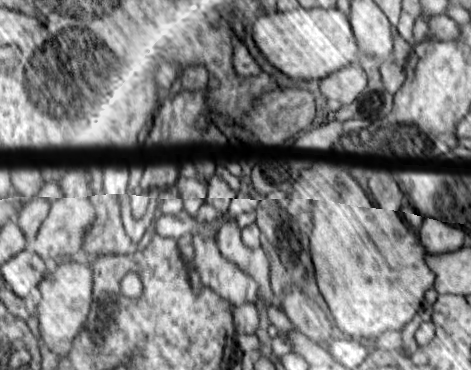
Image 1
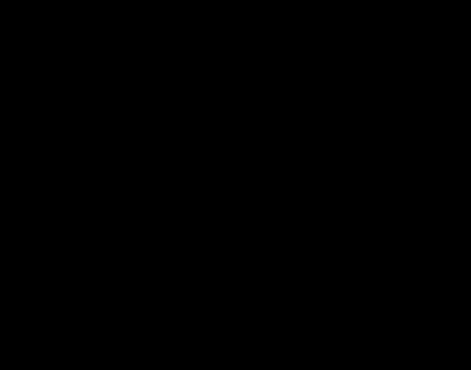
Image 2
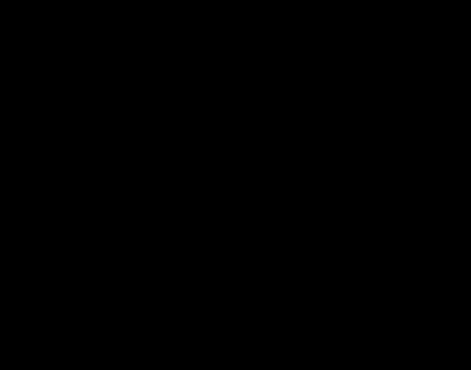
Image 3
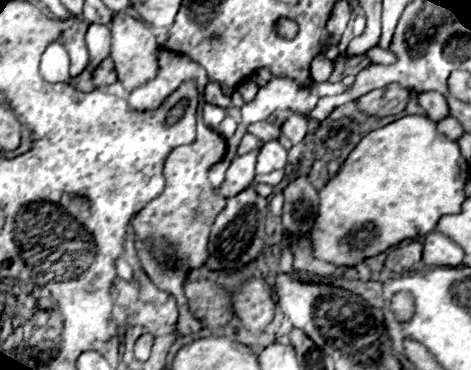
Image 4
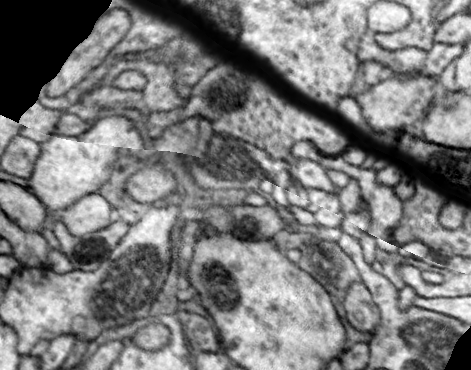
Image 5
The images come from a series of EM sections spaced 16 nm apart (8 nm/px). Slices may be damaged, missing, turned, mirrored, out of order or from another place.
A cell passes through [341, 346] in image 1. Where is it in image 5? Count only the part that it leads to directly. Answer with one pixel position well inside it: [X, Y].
[354, 361]

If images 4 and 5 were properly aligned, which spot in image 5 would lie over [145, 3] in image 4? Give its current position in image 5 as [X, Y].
[447, 110]

